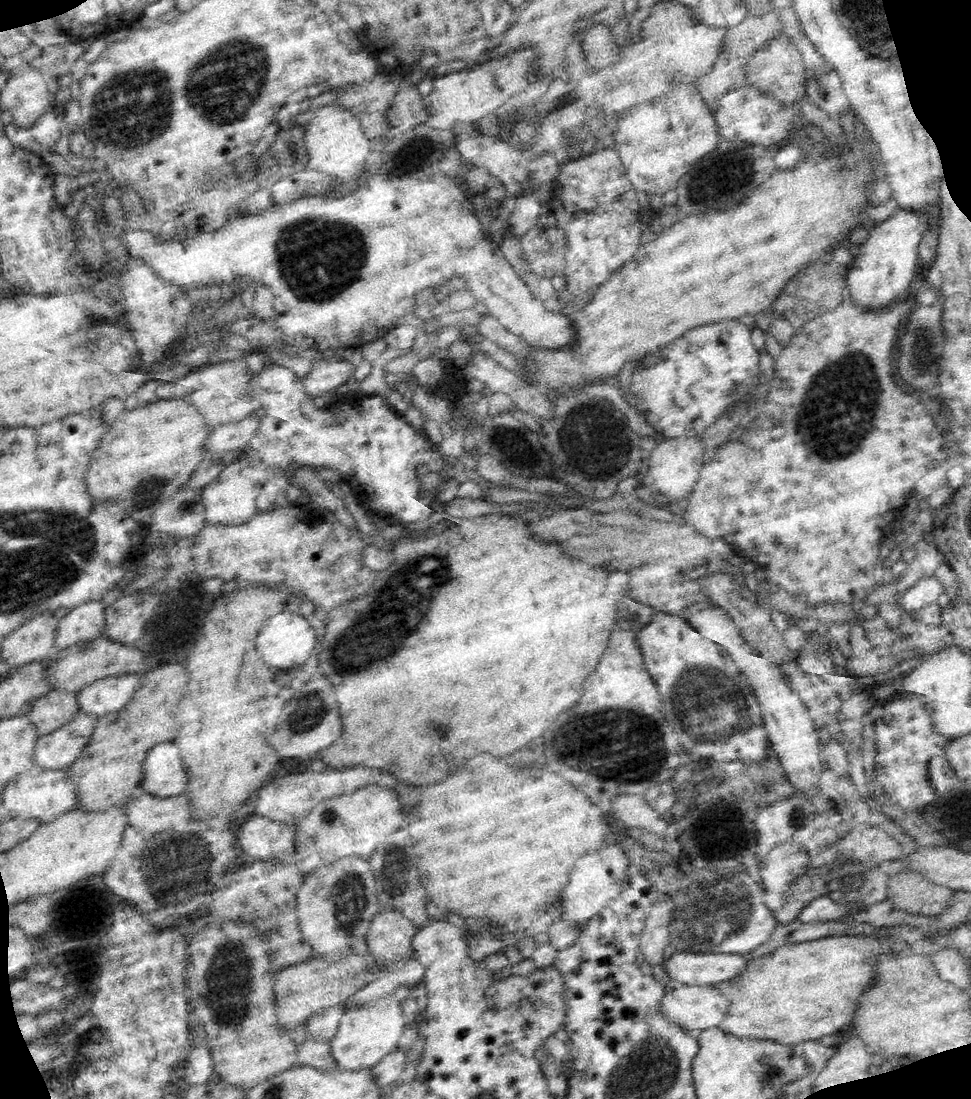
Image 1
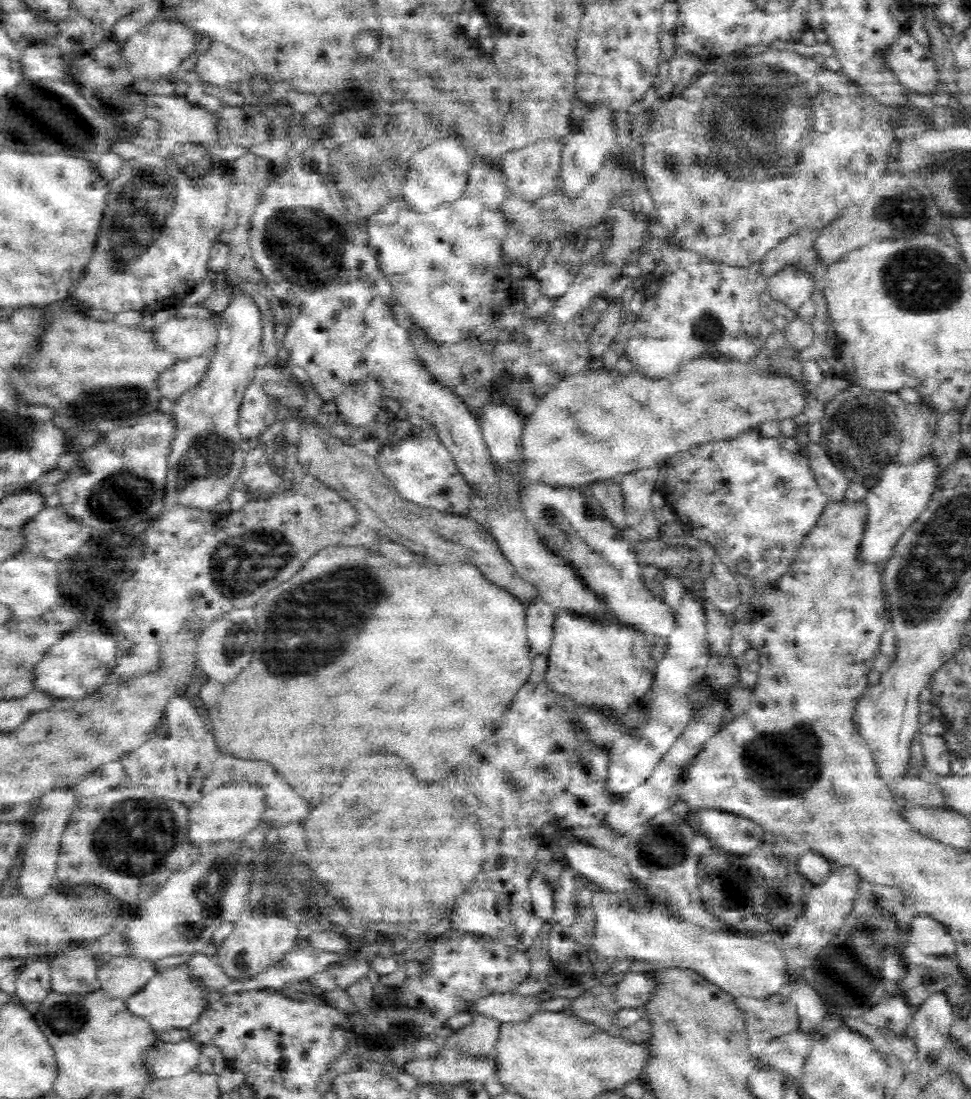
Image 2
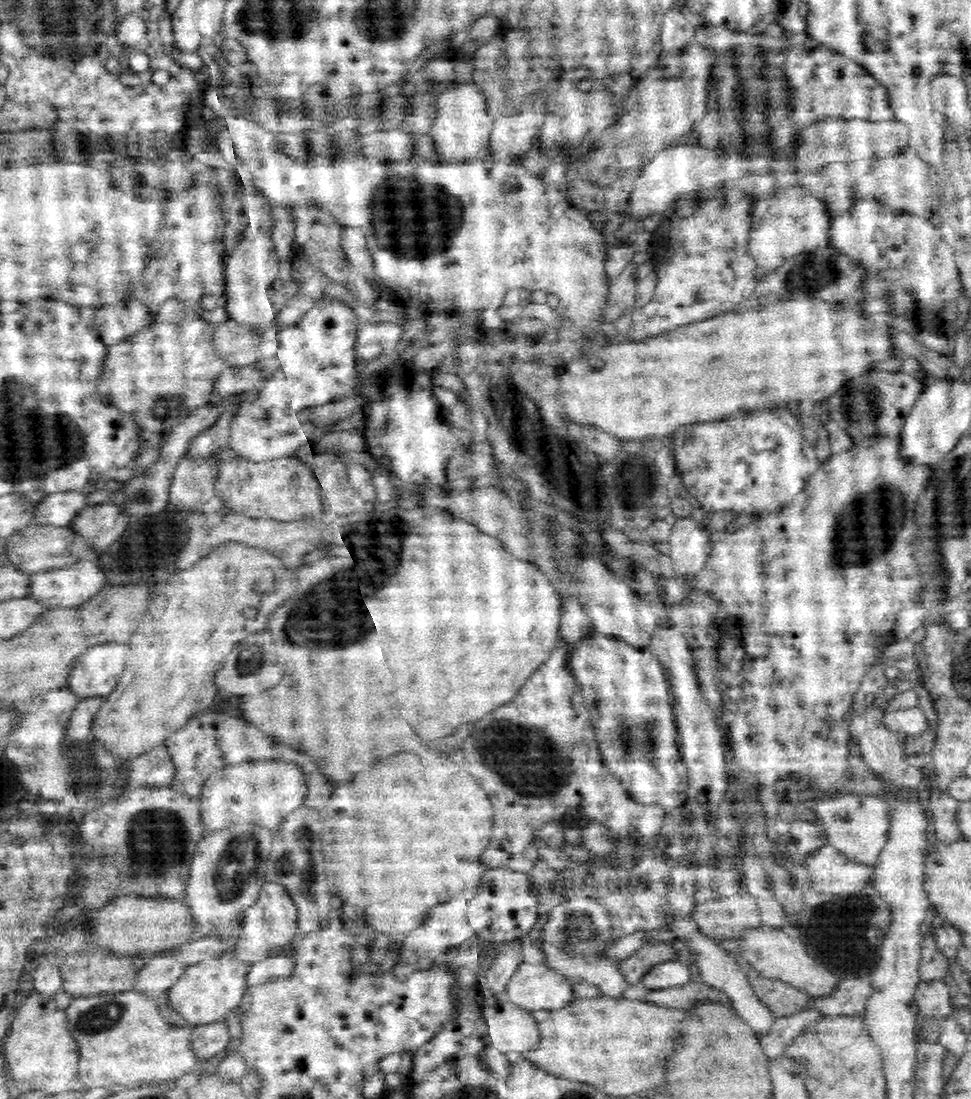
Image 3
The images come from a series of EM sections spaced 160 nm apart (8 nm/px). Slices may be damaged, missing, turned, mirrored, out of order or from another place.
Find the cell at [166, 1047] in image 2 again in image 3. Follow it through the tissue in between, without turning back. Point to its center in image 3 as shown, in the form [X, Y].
[209, 1040]

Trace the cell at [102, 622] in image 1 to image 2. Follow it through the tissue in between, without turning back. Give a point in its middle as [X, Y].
[13, 511]

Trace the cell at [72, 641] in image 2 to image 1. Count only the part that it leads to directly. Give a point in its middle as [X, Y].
[166, 771]

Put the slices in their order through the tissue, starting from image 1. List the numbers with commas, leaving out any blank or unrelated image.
1, 3, 2

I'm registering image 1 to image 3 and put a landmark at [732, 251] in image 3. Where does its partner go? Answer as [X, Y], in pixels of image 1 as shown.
[627, 198]

